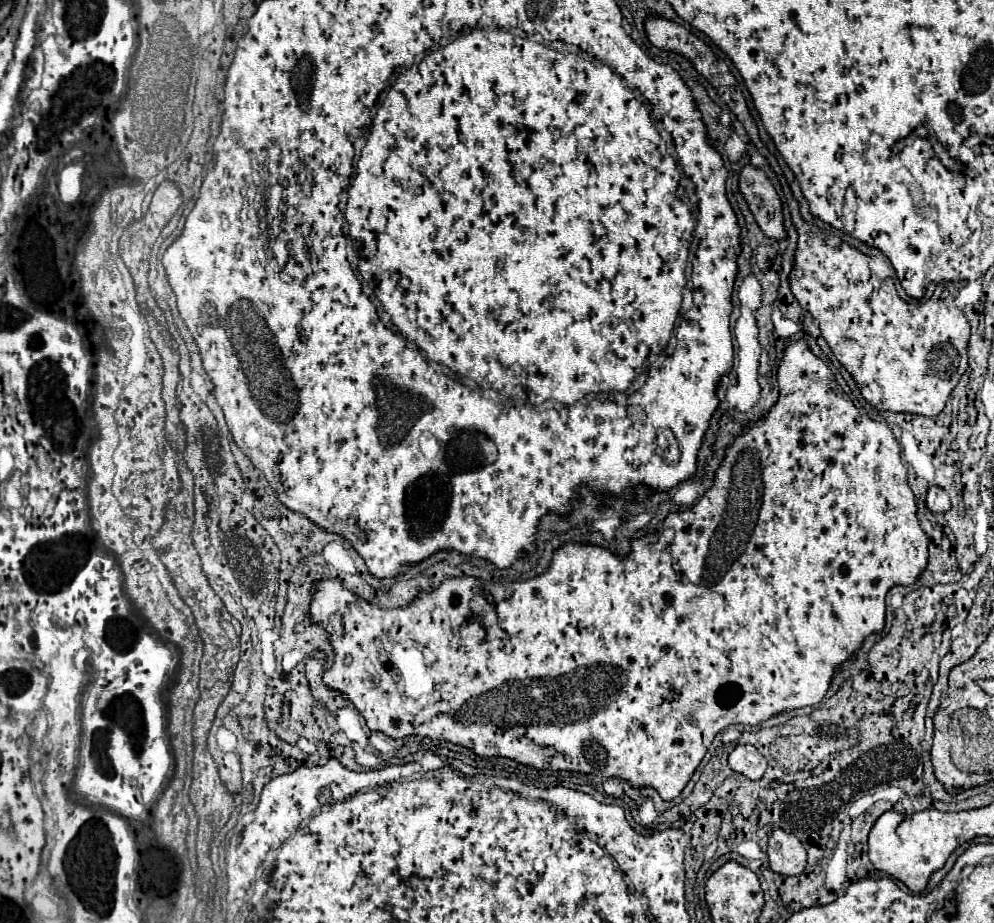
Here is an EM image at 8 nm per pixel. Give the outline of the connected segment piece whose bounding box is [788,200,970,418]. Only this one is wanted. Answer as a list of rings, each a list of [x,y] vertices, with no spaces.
[[[790,200],[788,206],[792,222],[798,228],[798,250],[790,274],[792,294],[796,296],[800,306],[818,320],[822,336],[828,342],[832,354],[852,374],[854,382],[860,386],[864,400],[878,410],[910,412],[930,418],[938,416],[946,406],[952,388],[958,384],[968,366],[966,346],[970,338],[970,324],[962,310],[954,304],[954,296],[946,290],[944,284],[938,284],[932,298],[928,298],[926,302],[904,302],[898,296],[892,278],[878,280],[876,274],[868,268],[870,258],[866,254],[858,252],[842,238],[802,220],[798,202]]]

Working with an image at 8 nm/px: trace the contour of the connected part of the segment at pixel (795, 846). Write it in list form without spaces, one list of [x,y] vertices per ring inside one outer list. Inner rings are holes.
[[[776,828],[768,838],[768,858],[770,868],[782,876],[800,876],[806,868],[806,848],[782,828]]]

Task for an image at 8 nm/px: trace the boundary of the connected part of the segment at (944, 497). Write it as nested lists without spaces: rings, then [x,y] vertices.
[[[930,486],[928,496],[926,496],[926,506],[932,512],[946,512],[950,510],[950,498],[940,486]]]

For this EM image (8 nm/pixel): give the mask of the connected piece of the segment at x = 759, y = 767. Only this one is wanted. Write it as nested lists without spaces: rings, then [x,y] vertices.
[[[750,744],[736,746],[728,756],[728,764],[734,772],[740,772],[750,780],[760,780],[766,770],[766,758]]]

